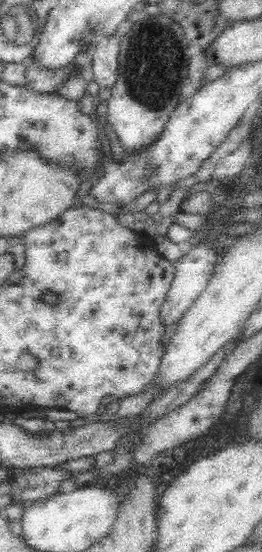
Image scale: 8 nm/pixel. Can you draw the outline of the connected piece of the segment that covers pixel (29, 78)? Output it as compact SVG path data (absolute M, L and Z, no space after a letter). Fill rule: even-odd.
M31 55L23 62L23 87L41 95L59 95L60 90L72 78L83 74L83 66L71 60L63 66L46 66Z

